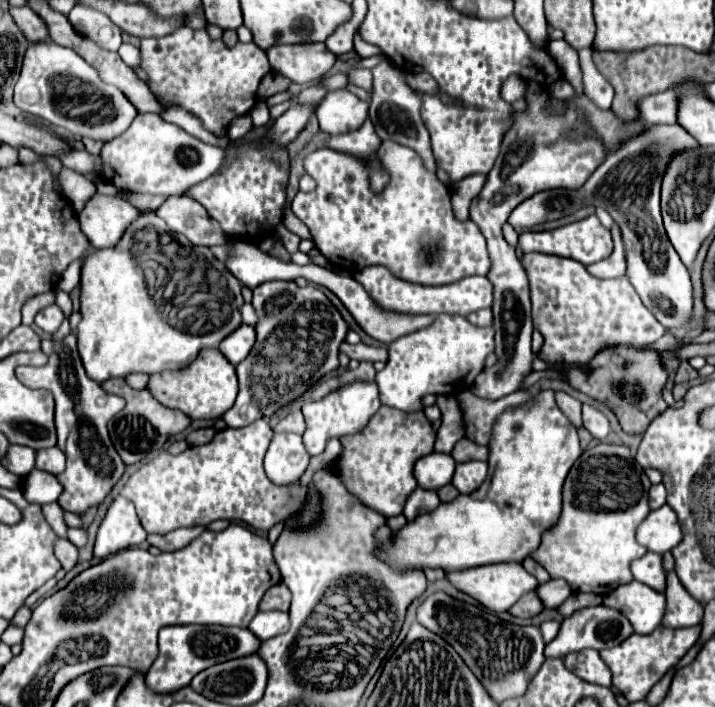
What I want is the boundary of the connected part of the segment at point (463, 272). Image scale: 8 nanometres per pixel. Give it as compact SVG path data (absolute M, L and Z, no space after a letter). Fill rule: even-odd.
M390 140L382 142L376 152L376 158L382 162L382 168L390 176L390 182L380 194L372 192L370 166L364 160L358 160L358 156L338 152L332 148L322 148L312 152L304 160L306 172L316 180L318 186L314 192L299 191L290 208L310 228L318 250L328 258L328 262L332 262L334 268L342 268L352 274L360 272L366 266L378 264L386 266L400 280L424 286L442 286L474 274L486 276L490 268L486 240L480 228L470 218L462 222L454 216L450 204L452 188L440 182L436 174L422 164L422 158L406 146L394 144Z

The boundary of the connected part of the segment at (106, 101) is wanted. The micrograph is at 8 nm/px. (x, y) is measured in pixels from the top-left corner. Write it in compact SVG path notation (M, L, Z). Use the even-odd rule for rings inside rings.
M34 42L28 46L14 88L14 104L80 138L90 136L94 140L112 140L120 136L138 114L132 102L118 88L102 82L98 72L94 72L94 68L74 50L54 42Z

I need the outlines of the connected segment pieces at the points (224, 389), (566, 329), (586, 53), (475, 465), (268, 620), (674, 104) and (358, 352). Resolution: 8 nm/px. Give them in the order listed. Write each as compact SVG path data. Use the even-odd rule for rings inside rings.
M204 348L194 360L194 364L188 364L182 370L166 370L160 374L150 374L146 388L166 408L180 410L192 420L198 418L214 420L220 418L234 404L238 394L238 380L234 366L222 356L218 348Z
M526 252L520 258L522 268L526 270L528 282L530 282L530 302L532 302L532 322L534 328L544 336L542 350L536 354L540 360L552 364L552 362L590 362L598 352L604 348L614 346L646 346L656 342L664 336L666 328L654 318L654 314L642 304L640 296L634 292L632 284L626 280L626 276L612 278L612 280L598 280L592 274L588 274L586 266L562 258L562 256L550 256L550 254L538 254L538 252Z
M584 48L580 54L580 66L582 66L582 74L584 74L584 88L586 88L586 96L598 104L600 108L610 108L612 106L612 98L614 98L614 88L608 84L608 80L594 68L594 62L590 60L592 48Z
M464 462L456 466L456 474L452 478L452 484L460 490L460 494L474 492L486 478L488 464L486 462Z
M270 610L270 612L258 612L254 616L254 620L248 626L262 642L268 638L274 638L278 634L288 632L290 628L290 618L286 612L278 612L278 610Z
M672 90L644 96L638 102L638 116L648 126L676 124L676 110L678 110L678 94L674 94Z
M344 342L342 346L340 346L340 350L342 352L346 352L350 358L356 358L358 362L378 362L378 360L388 360L388 350L386 348L374 348L374 346L366 346L366 344L356 344L356 346L352 346L352 344L348 344L348 342Z

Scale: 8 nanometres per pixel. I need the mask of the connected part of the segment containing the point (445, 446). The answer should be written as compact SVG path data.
M436 396L436 404L442 410L442 426L436 438L436 452L450 454L454 444L464 438L464 422L454 396Z

